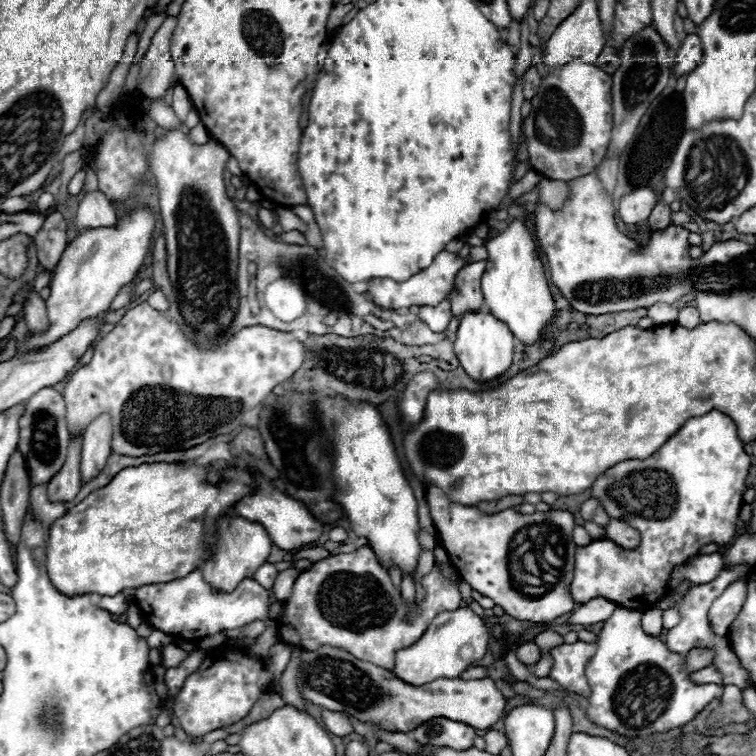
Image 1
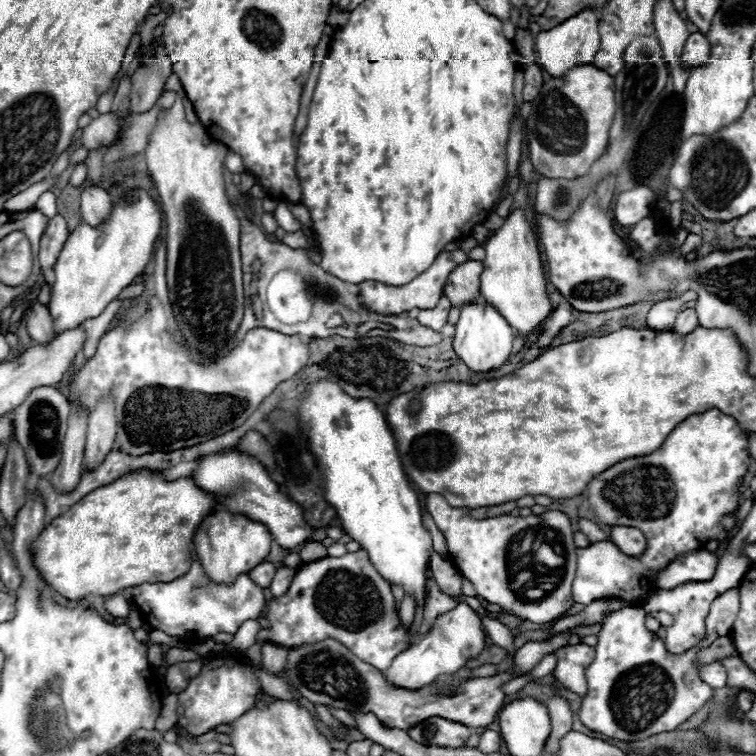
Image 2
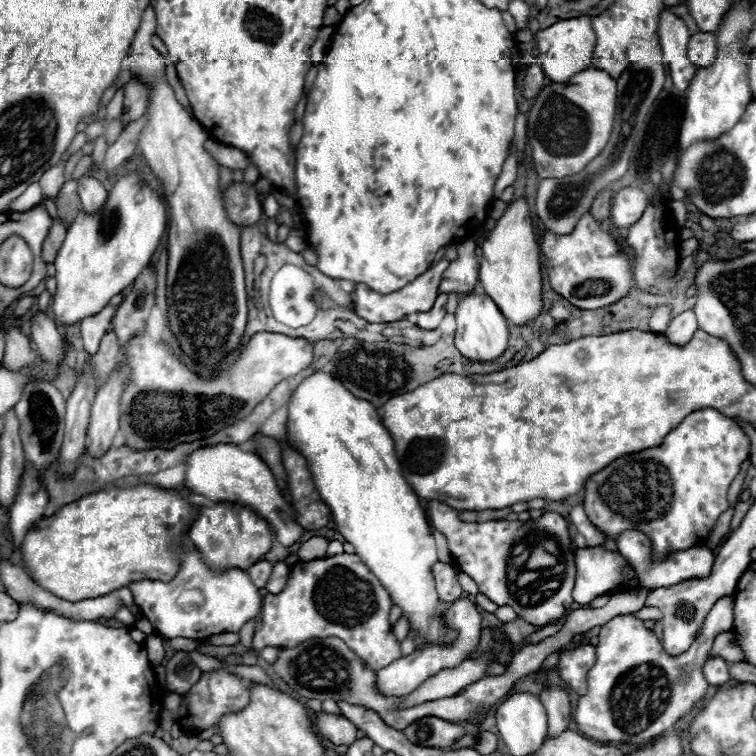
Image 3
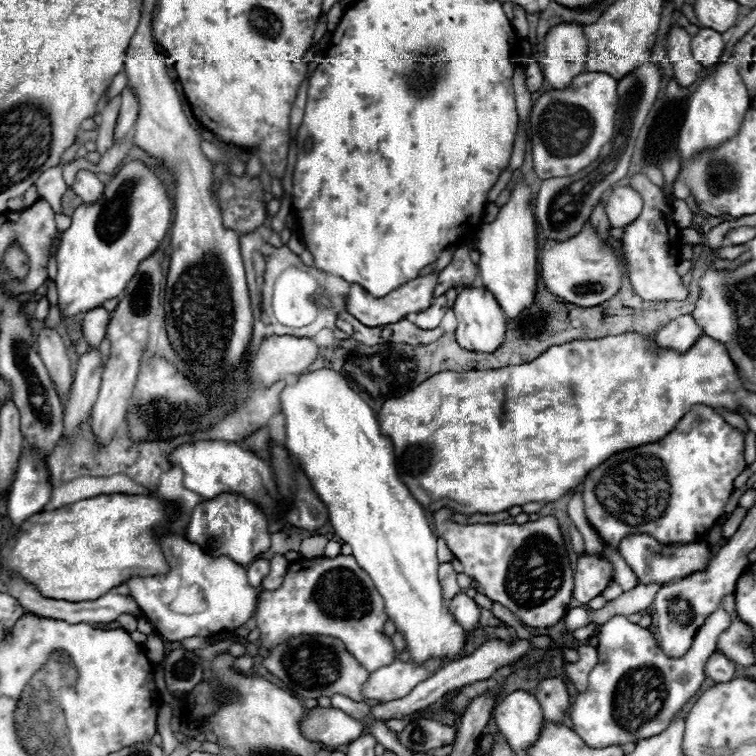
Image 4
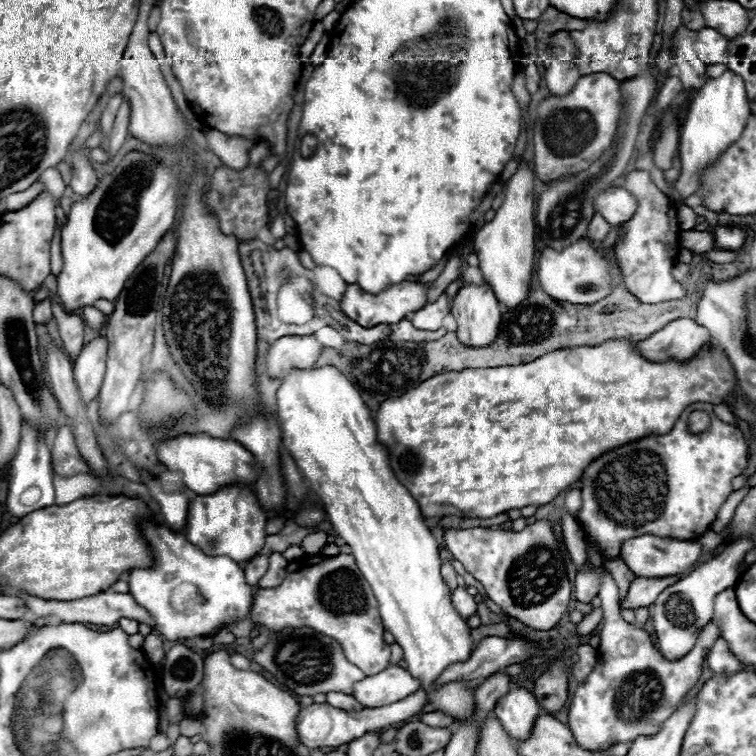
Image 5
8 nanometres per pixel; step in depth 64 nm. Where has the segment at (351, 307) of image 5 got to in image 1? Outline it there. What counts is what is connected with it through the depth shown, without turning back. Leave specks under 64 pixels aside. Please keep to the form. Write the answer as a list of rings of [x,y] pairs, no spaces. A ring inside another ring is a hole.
[[[440,252],[436,256],[436,260],[422,272],[418,272],[416,276],[412,276],[410,280],[406,282],[394,282],[394,280],[370,280],[368,282],[368,296],[370,300],[380,306],[380,308],[392,308],[392,310],[398,310],[398,308],[410,308],[410,306],[436,306],[440,304],[440,300],[448,298],[450,290],[454,288],[454,278],[458,274],[458,270],[464,266],[466,262],[458,258],[458,254],[452,254],[452,252]]]

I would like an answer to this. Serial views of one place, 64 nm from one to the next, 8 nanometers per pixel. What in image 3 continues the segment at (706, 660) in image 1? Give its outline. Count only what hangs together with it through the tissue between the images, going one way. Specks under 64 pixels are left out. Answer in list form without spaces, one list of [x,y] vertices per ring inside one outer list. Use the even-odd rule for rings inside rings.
[[[736,628],[730,630],[730,632],[722,632],[722,634],[718,634],[716,640],[714,640],[710,658],[720,656],[720,658],[724,658],[726,662],[746,662],[744,652],[742,652],[742,648],[740,648],[736,636],[738,636]]]

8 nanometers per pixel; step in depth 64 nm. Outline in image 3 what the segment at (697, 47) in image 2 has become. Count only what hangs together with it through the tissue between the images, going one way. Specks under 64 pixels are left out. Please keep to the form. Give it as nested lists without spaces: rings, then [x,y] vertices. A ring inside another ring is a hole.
[[[698,32],[690,36],[688,42],[688,58],[698,66],[710,66],[716,60],[718,46],[714,32]]]

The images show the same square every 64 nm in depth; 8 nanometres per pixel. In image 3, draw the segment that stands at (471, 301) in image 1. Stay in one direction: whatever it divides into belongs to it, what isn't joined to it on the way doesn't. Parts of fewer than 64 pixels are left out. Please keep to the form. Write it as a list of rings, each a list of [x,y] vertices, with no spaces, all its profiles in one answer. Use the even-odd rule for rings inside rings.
[[[462,240],[456,244],[458,258],[452,260],[450,266],[446,268],[446,272],[442,274],[438,294],[456,292],[458,296],[462,296],[462,294],[468,294],[474,290],[474,284],[478,280],[478,270],[480,270],[474,250],[476,250],[474,240]]]

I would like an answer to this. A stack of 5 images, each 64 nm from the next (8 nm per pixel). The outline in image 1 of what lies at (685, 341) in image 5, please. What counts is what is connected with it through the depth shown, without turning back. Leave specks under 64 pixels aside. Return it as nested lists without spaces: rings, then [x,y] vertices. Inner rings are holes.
[[[686,306],[686,308],[682,308],[680,314],[678,314],[678,324],[680,324],[682,328],[692,330],[692,328],[696,328],[696,326],[700,324],[700,314],[696,312],[694,306]]]

